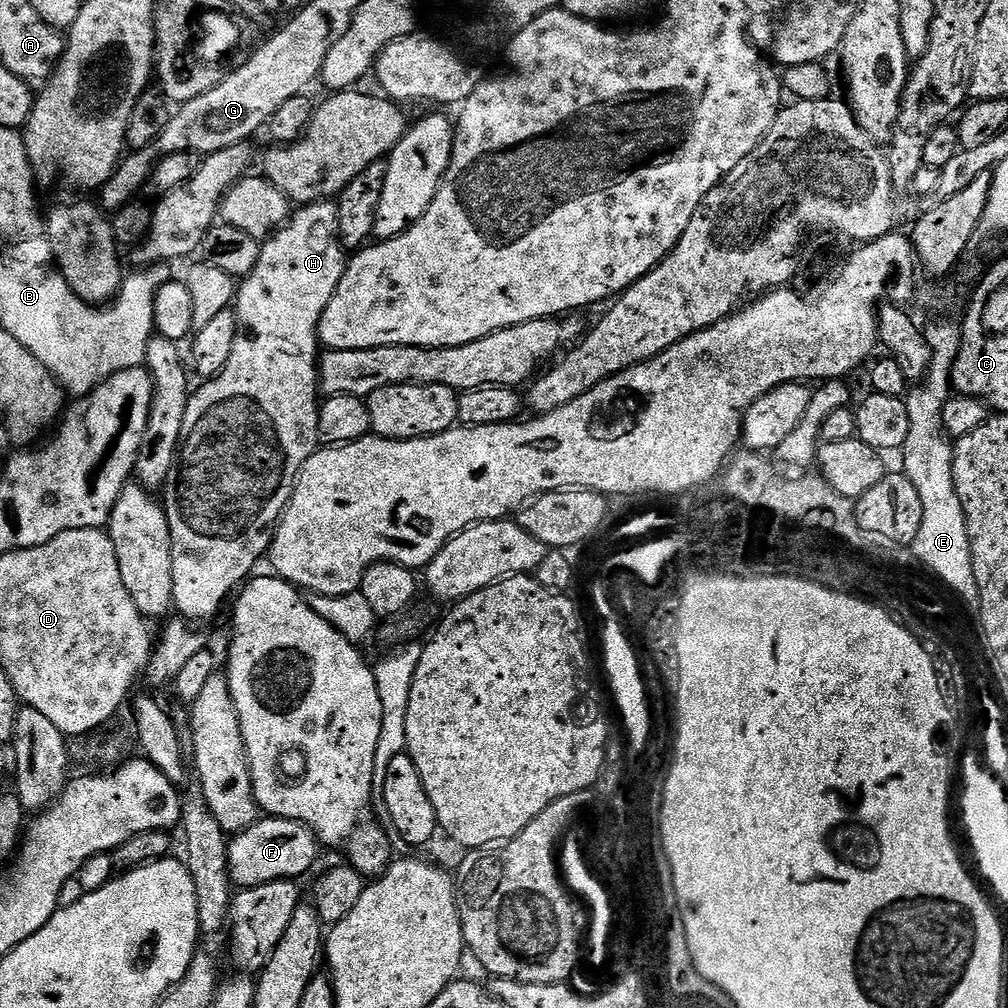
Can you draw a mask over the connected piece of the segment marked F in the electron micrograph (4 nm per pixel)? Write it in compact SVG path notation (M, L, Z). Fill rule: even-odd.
M260 818L244 832L235 833L228 845L228 871L237 889L262 886L275 880L295 881L316 864L316 835L296 820Z

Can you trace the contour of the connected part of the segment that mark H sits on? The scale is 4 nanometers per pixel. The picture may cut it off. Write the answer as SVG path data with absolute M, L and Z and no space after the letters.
M320 200L317 204L305 204L291 213L290 219L283 228L276 229L267 240L260 245L260 257L254 270L239 281L234 301L234 311L238 330L234 338L234 350L230 350L230 362L218 375L205 379L200 389L193 391L188 398L186 418L182 422L182 438L180 451L176 458L176 467L168 476L168 483L162 489L162 503L168 513L168 525L172 535L172 557L174 558L174 594L172 603L175 611L189 622L204 620L212 616L224 604L228 595L231 597L253 575L252 567L266 553L272 543L272 533L280 523L280 515L290 502L292 491L296 485L302 466L321 447L318 434L318 414L321 401L318 397L318 329L320 319L338 286L342 282L342 274L346 263L346 249L340 243L338 230L338 207L332 200Z

